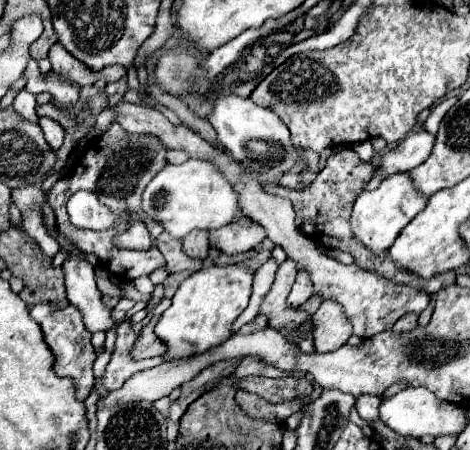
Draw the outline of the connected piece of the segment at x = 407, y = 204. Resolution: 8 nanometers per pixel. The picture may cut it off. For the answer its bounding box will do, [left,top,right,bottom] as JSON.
[352,173,428,253]

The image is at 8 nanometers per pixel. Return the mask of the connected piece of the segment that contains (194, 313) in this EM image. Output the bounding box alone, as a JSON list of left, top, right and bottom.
[154,265,254,361]

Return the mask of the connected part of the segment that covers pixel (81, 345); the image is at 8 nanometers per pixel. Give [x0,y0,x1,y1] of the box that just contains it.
[30,303,96,401]

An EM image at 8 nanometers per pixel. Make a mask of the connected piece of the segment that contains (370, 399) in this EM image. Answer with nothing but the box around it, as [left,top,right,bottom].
[356,395,380,421]

